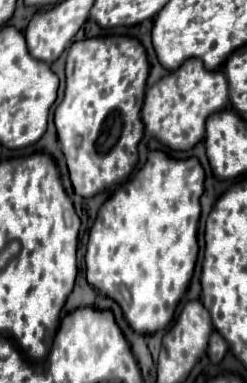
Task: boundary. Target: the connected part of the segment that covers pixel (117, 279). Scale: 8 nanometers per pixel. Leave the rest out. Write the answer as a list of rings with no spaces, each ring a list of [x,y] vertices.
[[[149,151],[147,163],[135,173],[135,177],[115,189],[101,205],[89,231],[85,253],[87,281],[99,293],[117,301],[127,323],[141,335],[165,329],[171,323],[171,317],[175,317],[175,307],[187,291],[199,251],[197,223],[201,215],[199,199],[203,195],[203,181],[205,171],[197,157],[175,159],[165,151]]]

